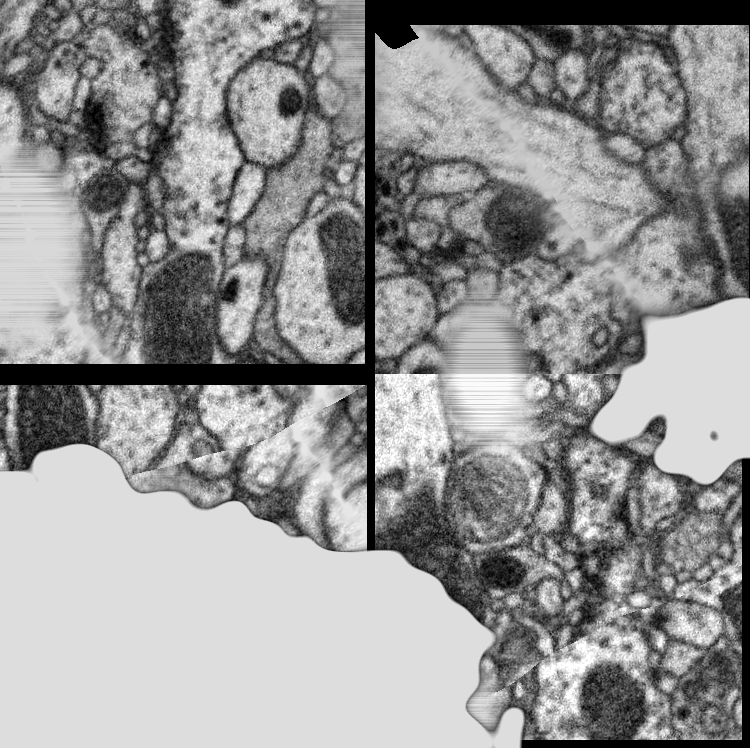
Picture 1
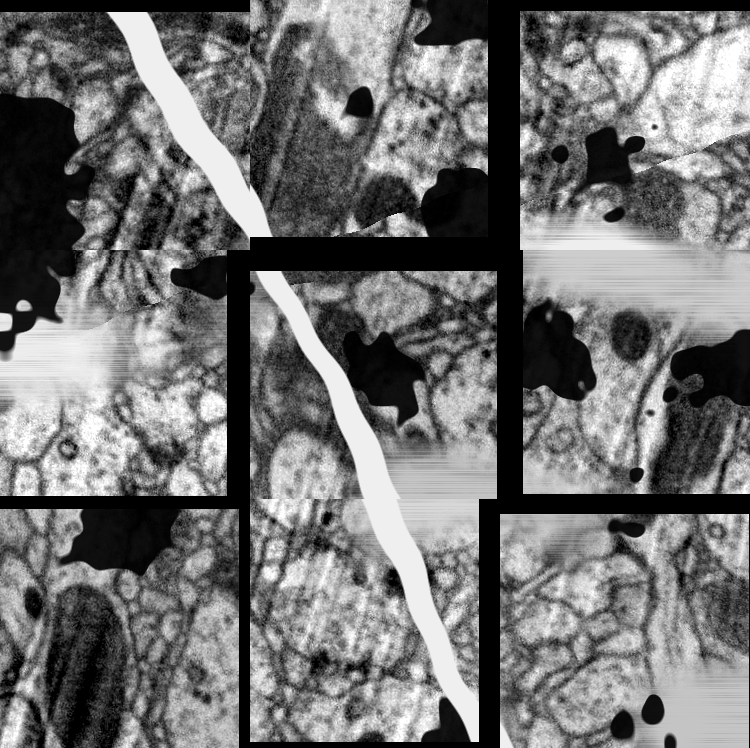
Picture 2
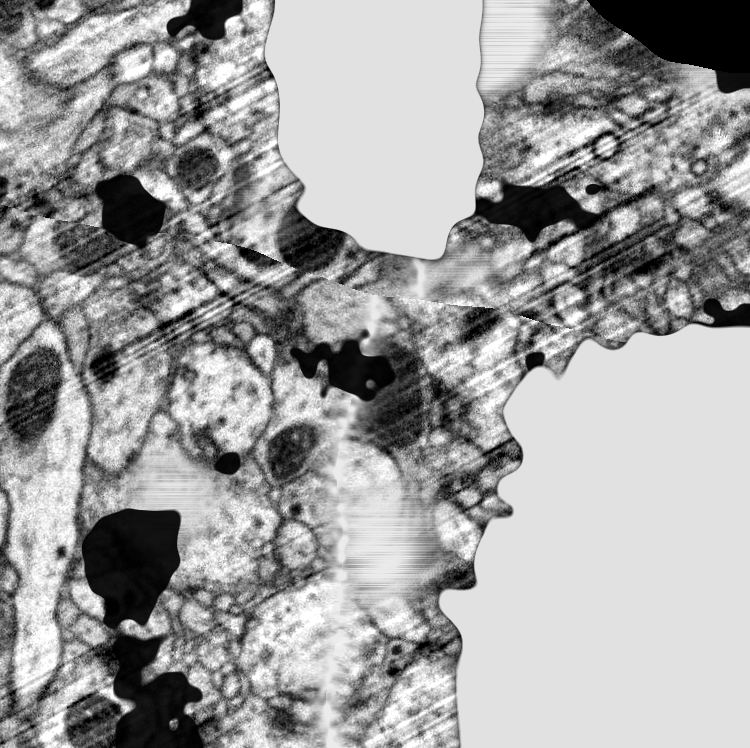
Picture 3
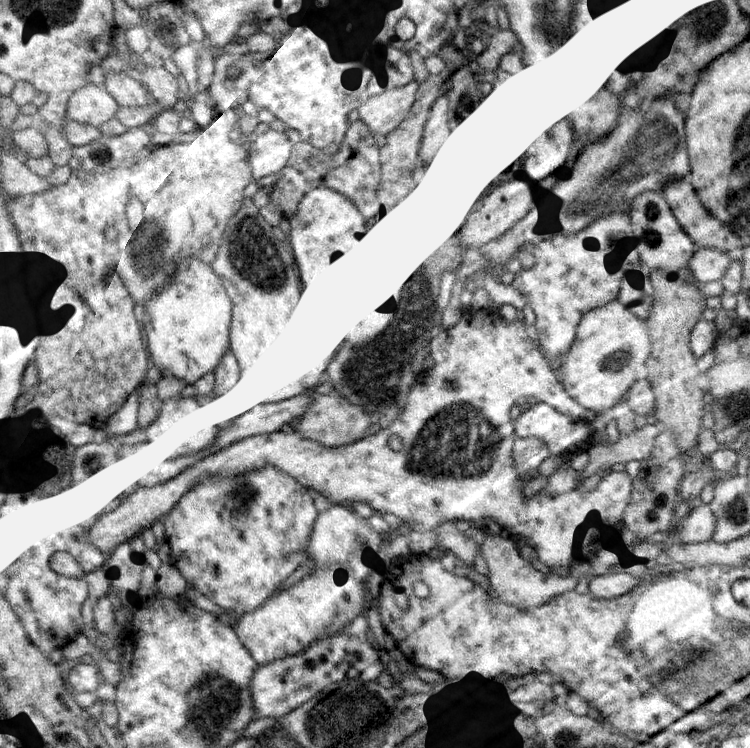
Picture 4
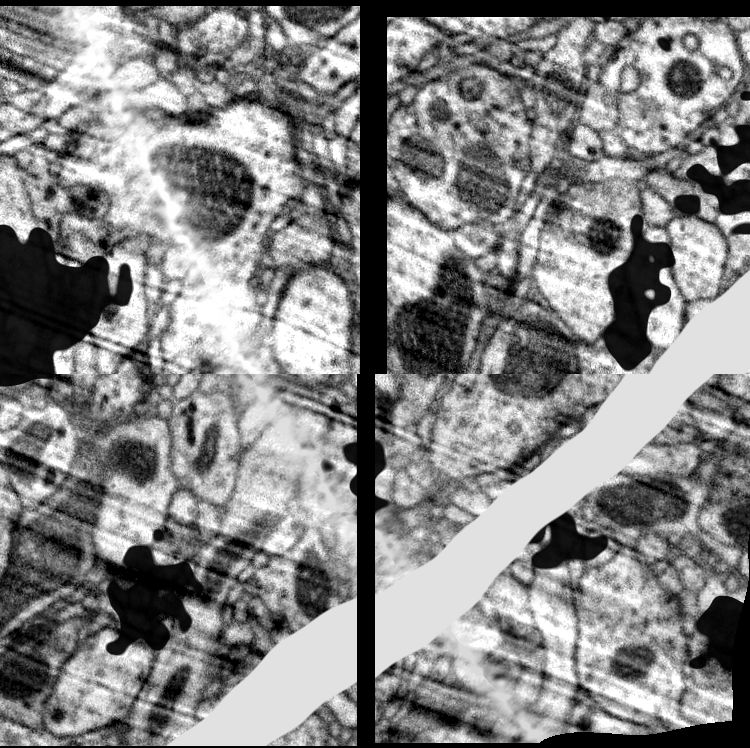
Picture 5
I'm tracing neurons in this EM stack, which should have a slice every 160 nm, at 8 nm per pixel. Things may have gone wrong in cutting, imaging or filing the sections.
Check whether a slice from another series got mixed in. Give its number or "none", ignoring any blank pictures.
none

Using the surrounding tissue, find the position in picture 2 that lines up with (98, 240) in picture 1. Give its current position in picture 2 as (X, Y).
(175, 581)

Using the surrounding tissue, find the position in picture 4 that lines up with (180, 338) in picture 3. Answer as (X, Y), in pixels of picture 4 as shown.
(148, 365)

